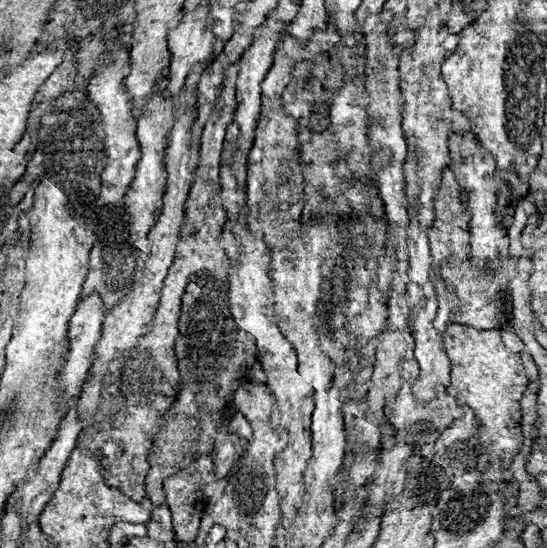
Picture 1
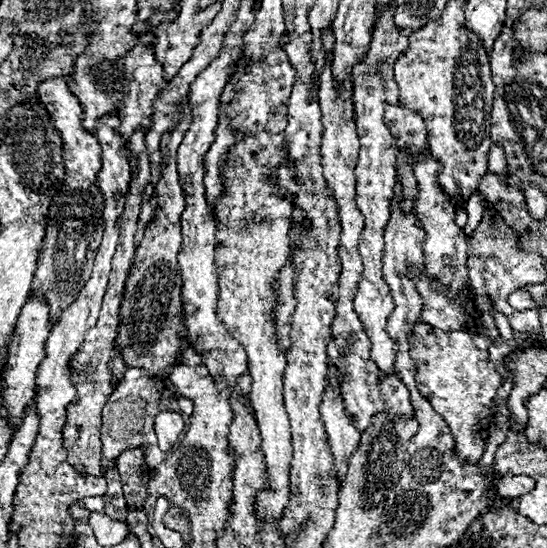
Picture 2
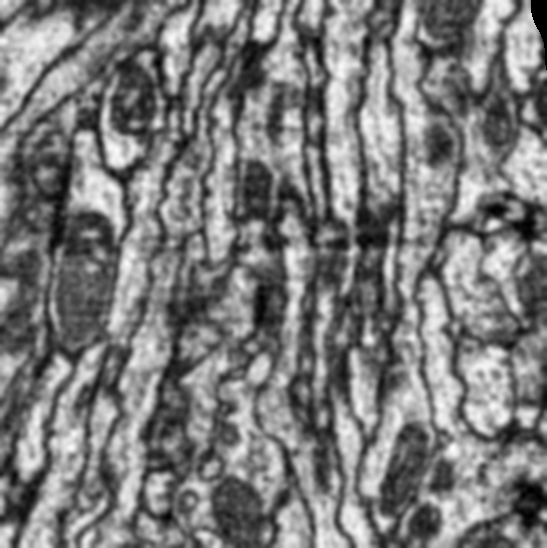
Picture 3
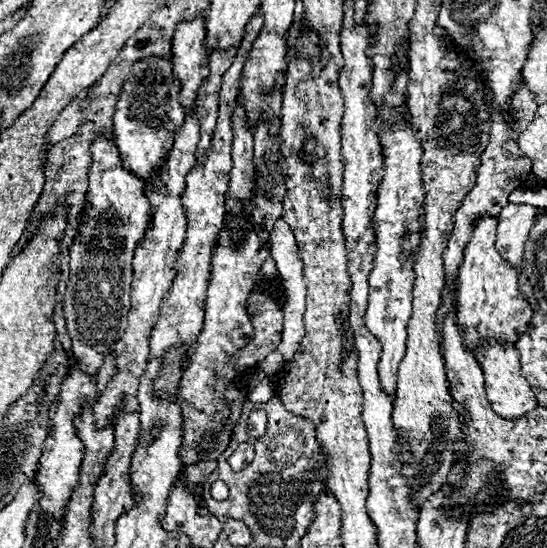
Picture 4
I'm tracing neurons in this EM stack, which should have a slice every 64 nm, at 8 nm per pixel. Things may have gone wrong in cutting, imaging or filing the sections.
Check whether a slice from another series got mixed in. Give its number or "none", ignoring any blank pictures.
none

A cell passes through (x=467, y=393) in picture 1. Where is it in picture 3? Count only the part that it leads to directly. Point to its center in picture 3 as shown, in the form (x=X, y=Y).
(x=488, y=408)

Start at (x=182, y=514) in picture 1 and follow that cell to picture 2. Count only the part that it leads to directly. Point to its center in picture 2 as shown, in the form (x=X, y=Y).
(x=133, y=473)

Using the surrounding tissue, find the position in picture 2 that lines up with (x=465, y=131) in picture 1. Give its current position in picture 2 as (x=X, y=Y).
(x=416, y=131)

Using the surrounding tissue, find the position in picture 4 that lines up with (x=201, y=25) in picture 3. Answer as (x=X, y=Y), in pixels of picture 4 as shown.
(x=218, y=10)

